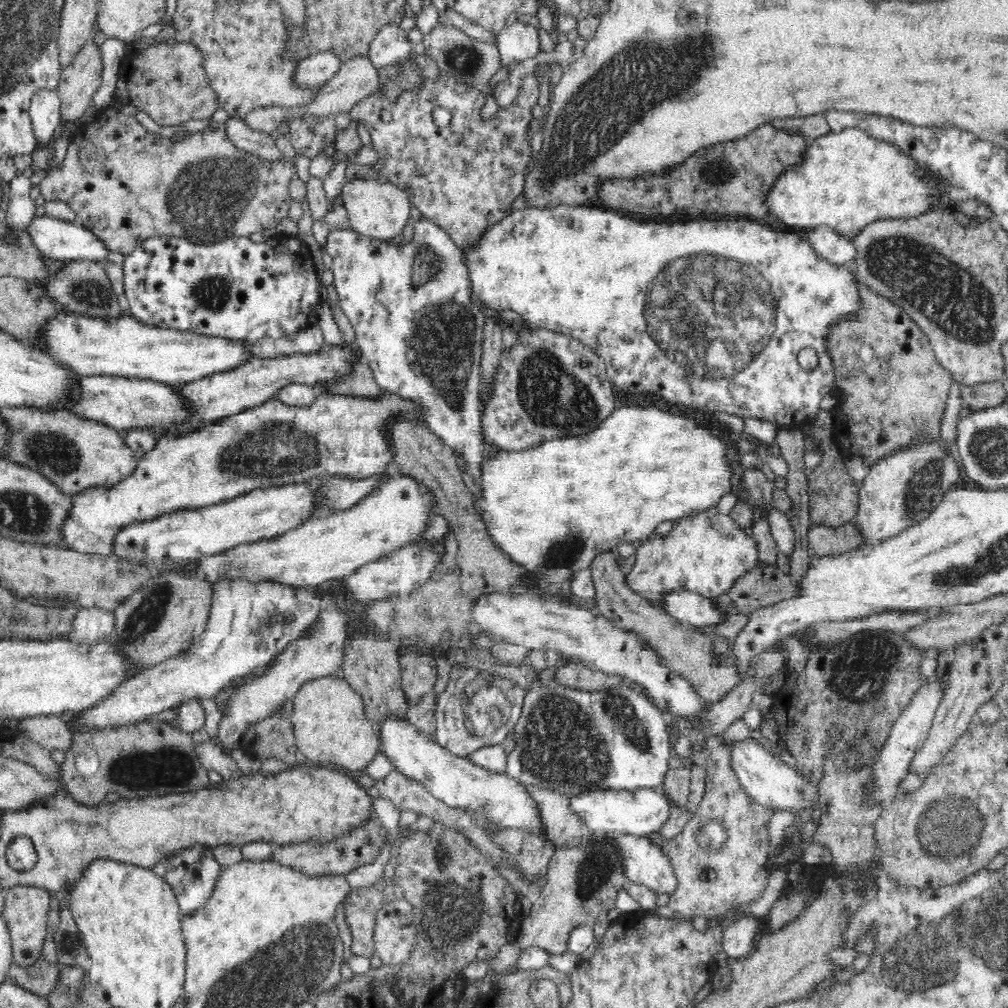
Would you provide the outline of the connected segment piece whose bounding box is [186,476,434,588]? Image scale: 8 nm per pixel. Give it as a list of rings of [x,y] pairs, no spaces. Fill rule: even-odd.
[[[396,476],[352,510],[308,518],[284,534],[198,557],[186,567],[212,585],[222,580],[242,580],[254,584],[285,584],[294,588],[318,586],[327,580],[342,579],[363,564],[412,544],[418,533],[424,530],[428,508],[432,508],[432,504],[433,495],[424,486],[410,476]]]

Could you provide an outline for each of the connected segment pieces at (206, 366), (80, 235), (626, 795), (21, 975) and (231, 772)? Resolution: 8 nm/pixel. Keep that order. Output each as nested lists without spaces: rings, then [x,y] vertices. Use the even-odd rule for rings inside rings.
[[[59,308],[53,315],[43,320],[36,333],[36,344],[32,346],[50,357],[56,364],[78,376],[114,375],[127,379],[154,380],[166,385],[183,385],[185,382],[192,382],[215,372],[227,371],[252,357],[252,352],[249,348],[242,347],[242,343],[154,327],[138,321],[129,314],[119,319],[103,321]]]
[[[34,216],[22,232],[29,237],[38,253],[56,260],[88,259],[104,263],[109,253],[96,236],[78,222]]]
[[[644,787],[633,791],[599,790],[582,792],[578,796],[570,797],[572,809],[587,823],[590,832],[597,833],[624,833],[649,837],[660,832],[668,818],[672,816],[672,806],[676,806],[666,792],[660,787]]]
[[[38,958],[32,966],[18,966],[13,962],[8,977],[14,986],[43,998],[55,985],[60,967],[48,965],[42,958]]]
[[[210,741],[196,745],[194,747],[196,757],[202,767],[206,770],[219,772],[223,776],[223,780],[238,779],[242,775],[242,770],[238,766],[238,762],[227,754],[223,754],[222,750]]]

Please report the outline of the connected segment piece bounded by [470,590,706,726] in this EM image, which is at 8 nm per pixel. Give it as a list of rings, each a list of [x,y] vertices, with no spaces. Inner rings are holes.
[[[509,590],[492,591],[479,594],[470,608],[471,622],[477,624],[482,631],[490,634],[498,642],[510,643],[532,649],[556,649],[560,652],[565,662],[582,662],[588,666],[594,666],[602,671],[622,675],[630,682],[636,683],[639,689],[654,702],[662,712],[670,711],[679,717],[688,719],[693,726],[698,724],[702,712],[706,708],[686,678],[678,676],[668,670],[661,663],[657,653],[643,647],[641,637],[634,632],[616,628],[604,615],[573,605],[564,605],[548,596],[535,595],[533,592],[514,594]]]

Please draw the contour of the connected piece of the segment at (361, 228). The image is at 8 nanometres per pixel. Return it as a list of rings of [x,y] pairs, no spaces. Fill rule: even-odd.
[[[356,177],[342,187],[342,205],[352,229],[369,239],[388,240],[403,234],[410,216],[412,199],[404,189],[390,181]]]

